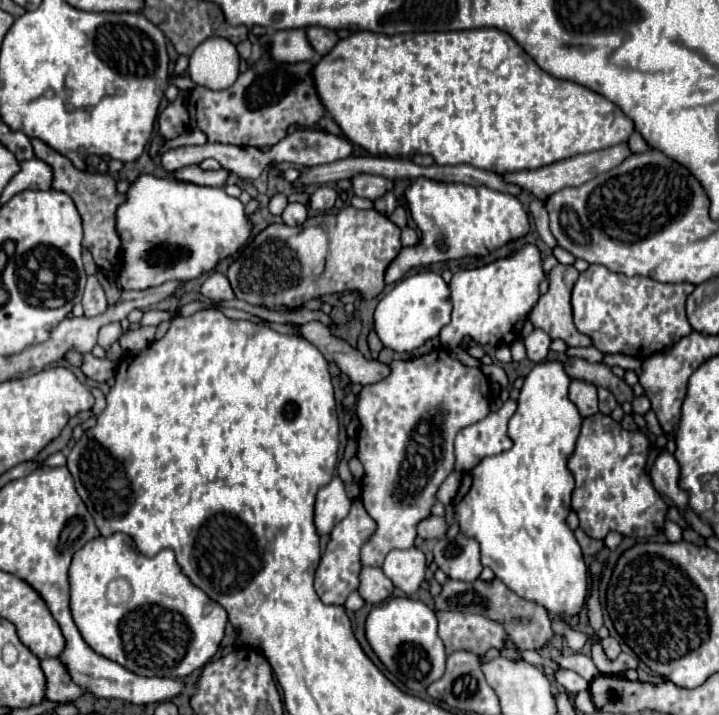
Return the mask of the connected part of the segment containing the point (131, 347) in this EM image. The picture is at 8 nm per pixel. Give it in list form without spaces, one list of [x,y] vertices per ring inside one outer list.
[[[139,327],[139,329],[135,329],[135,331],[123,333],[121,339],[119,339],[119,343],[121,343],[121,347],[127,349],[127,351],[137,351],[137,349],[147,347],[147,345],[153,341],[155,331],[157,331],[157,327]]]

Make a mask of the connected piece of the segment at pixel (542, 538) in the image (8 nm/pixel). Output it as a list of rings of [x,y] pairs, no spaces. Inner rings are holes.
[[[543,361],[543,363],[537,363],[531,373],[525,377],[525,383],[521,387],[521,395],[519,395],[519,401],[517,401],[517,411],[515,415],[511,417],[509,421],[509,437],[513,439],[513,447],[509,451],[503,451],[499,455],[493,455],[493,457],[485,457],[477,467],[473,467],[469,473],[463,475],[463,483],[461,483],[461,489],[457,493],[457,499],[455,499],[455,513],[457,513],[457,521],[461,525],[461,531],[467,535],[467,537],[473,537],[479,541],[481,545],[481,563],[491,567],[493,573],[511,589],[515,591],[519,597],[527,599],[527,601],[535,601],[535,603],[541,603],[551,615],[557,615],[557,617],[575,617],[579,615],[579,611],[585,607],[585,601],[587,601],[587,595],[589,595],[589,571],[587,571],[587,565],[583,561],[583,553],[581,553],[581,547],[573,535],[573,531],[567,527],[565,519],[571,511],[571,491],[575,487],[575,481],[573,481],[573,475],[569,473],[567,469],[567,457],[573,453],[575,449],[575,441],[577,441],[577,435],[579,435],[579,429],[581,429],[581,415],[577,411],[577,407],[569,401],[567,397],[567,389],[569,389],[569,383],[571,383],[571,377],[565,373],[563,369],[563,363],[561,361]]]

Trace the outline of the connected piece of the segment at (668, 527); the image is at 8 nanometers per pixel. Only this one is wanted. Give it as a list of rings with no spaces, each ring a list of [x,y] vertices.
[[[667,521],[667,523],[665,523],[663,533],[665,533],[665,535],[667,535],[667,539],[669,539],[669,541],[673,541],[673,543],[677,543],[677,541],[681,541],[681,539],[683,539],[683,531],[681,531],[681,527],[679,527],[677,523],[673,523],[673,521]]]

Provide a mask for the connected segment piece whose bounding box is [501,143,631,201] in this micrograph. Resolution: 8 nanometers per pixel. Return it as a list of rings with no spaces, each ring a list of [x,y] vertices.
[[[621,143],[621,145],[615,145],[615,147],[609,147],[609,149],[601,149],[601,151],[593,151],[593,153],[585,153],[585,155],[575,155],[575,157],[569,157],[569,159],[563,159],[563,161],[557,161],[557,163],[551,163],[551,165],[545,165],[545,167],[539,167],[539,169],[531,169],[531,171],[515,171],[515,173],[503,173],[501,177],[505,179],[505,183],[513,183],[513,185],[519,185],[521,189],[533,193],[537,199],[545,201],[549,195],[553,195],[555,191],[563,189],[563,187],[577,187],[577,185],[583,185],[585,181],[617,167],[629,153],[629,147],[627,143]]]

